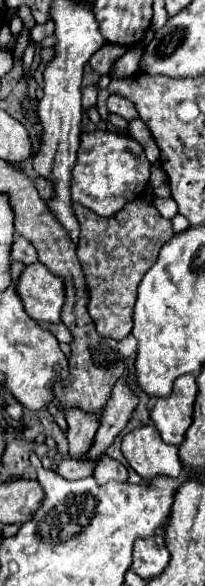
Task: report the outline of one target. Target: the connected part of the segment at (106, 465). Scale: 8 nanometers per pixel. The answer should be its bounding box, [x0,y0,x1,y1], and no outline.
[93,455,127,485]

